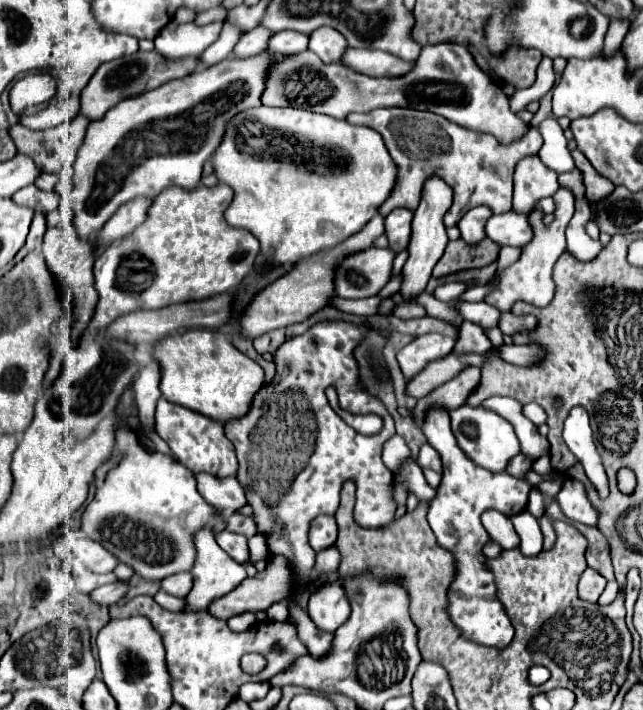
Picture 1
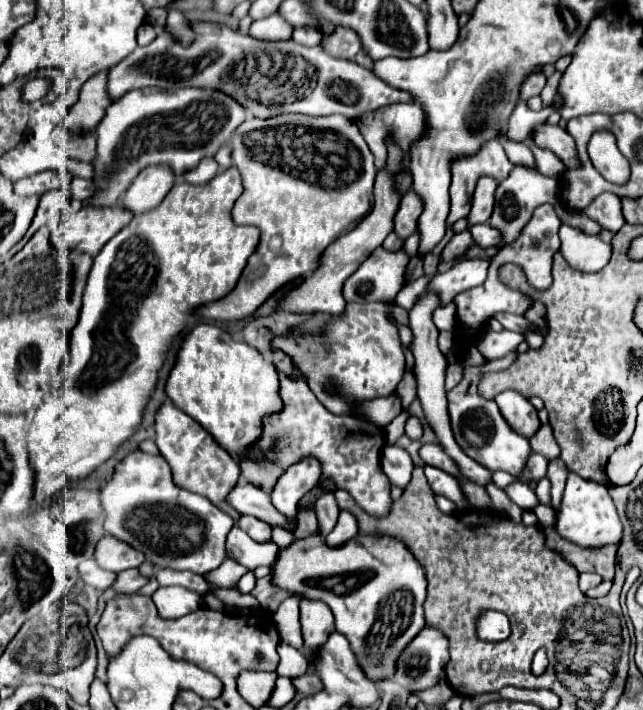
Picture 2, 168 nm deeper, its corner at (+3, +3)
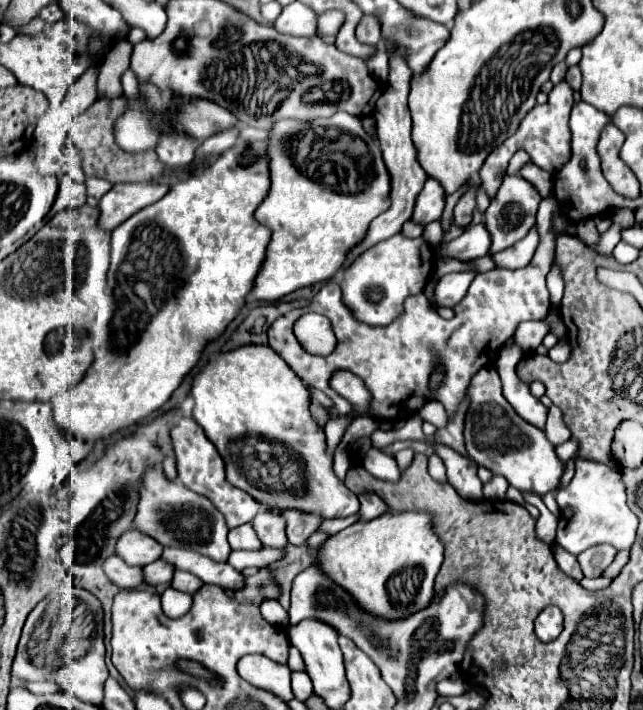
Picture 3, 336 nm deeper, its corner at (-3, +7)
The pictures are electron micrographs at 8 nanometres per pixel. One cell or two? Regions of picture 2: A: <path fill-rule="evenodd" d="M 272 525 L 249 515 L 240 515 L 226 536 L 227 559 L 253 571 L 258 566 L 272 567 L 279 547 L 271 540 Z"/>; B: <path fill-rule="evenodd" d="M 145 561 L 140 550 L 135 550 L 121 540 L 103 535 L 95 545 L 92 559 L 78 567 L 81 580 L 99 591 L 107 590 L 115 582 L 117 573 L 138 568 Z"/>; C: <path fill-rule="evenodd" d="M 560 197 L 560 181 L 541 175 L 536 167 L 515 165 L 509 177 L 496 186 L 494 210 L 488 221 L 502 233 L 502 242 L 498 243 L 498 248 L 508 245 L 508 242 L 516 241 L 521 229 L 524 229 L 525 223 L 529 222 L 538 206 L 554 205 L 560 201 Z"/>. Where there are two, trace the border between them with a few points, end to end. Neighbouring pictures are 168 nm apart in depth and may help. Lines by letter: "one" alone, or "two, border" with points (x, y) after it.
A: two, border (236, 525), (257, 541), (270, 539)
B: two, border (92, 559), (101, 567), (109, 569), (116, 574)
C: one

